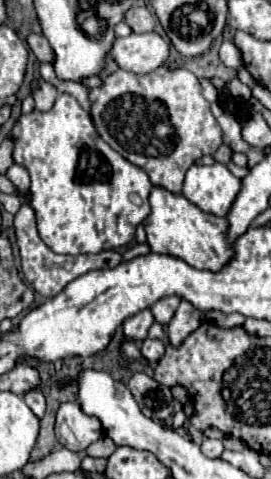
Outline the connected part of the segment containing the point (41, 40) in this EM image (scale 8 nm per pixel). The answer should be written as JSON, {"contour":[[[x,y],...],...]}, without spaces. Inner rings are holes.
{"contour":[[[29,34],[27,36],[27,44],[33,50],[33,54],[39,58],[39,62],[53,62],[53,50],[51,50],[49,42],[45,40],[45,36]]]}

